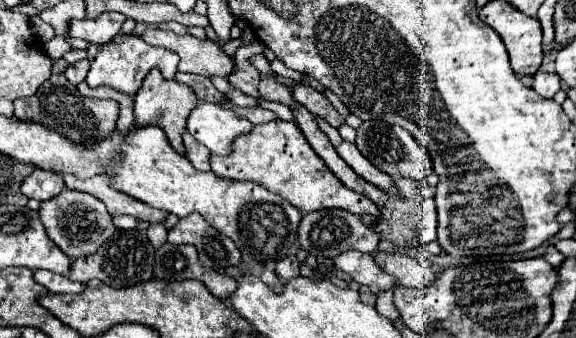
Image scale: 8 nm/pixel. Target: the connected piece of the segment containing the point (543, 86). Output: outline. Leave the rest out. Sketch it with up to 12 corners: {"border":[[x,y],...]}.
{"border":[[536,73],[532,89],[542,97],[560,91],[556,73]]}

